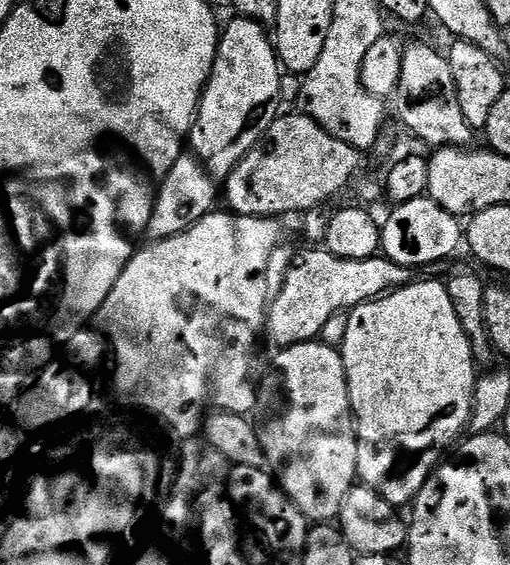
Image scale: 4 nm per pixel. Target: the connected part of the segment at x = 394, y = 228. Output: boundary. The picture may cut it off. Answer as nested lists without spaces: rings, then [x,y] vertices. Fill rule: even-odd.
[[[417,197],[406,204],[392,209],[387,221],[383,222],[382,248],[383,254],[400,266],[420,269],[436,261],[448,258],[464,239],[464,231],[459,218],[444,211],[439,204],[429,197]]]

